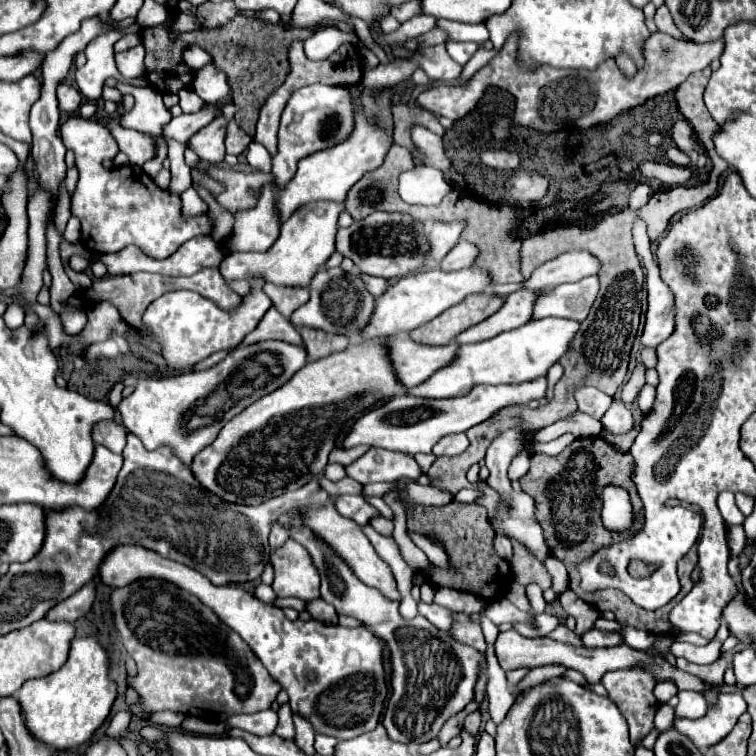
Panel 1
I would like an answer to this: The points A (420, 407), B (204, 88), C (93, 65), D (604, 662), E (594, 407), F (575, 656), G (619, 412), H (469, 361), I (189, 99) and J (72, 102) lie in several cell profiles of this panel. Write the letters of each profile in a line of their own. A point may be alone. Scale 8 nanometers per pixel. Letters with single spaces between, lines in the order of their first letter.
A
B
C
D F
E
G
H
I
J

